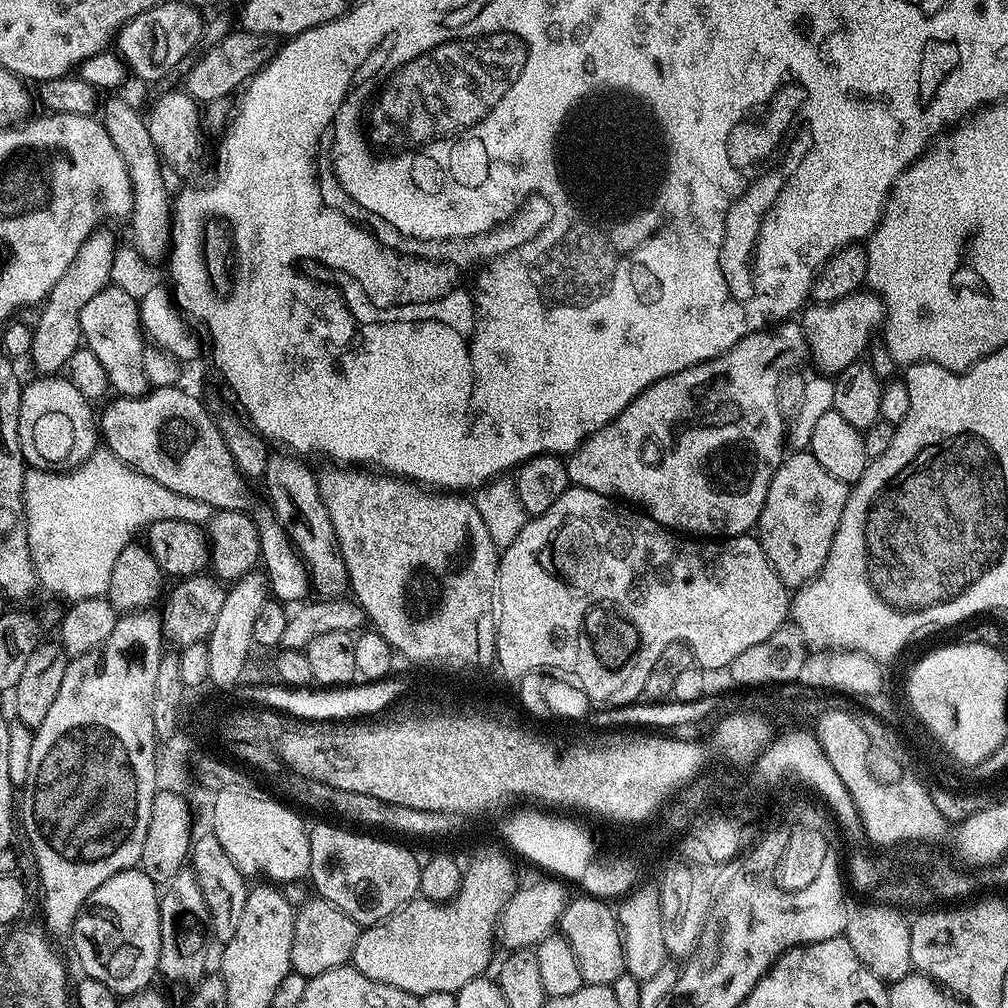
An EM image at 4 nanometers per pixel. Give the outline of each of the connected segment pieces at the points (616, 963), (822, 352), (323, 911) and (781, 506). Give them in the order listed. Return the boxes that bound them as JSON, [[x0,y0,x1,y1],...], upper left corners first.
[[558,894,624,986],[802,290,884,374],[291,898,358,978],[758,450,850,585]]

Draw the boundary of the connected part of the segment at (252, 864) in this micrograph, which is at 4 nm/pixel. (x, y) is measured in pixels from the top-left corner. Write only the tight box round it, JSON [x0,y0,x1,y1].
[210,788,309,880]

